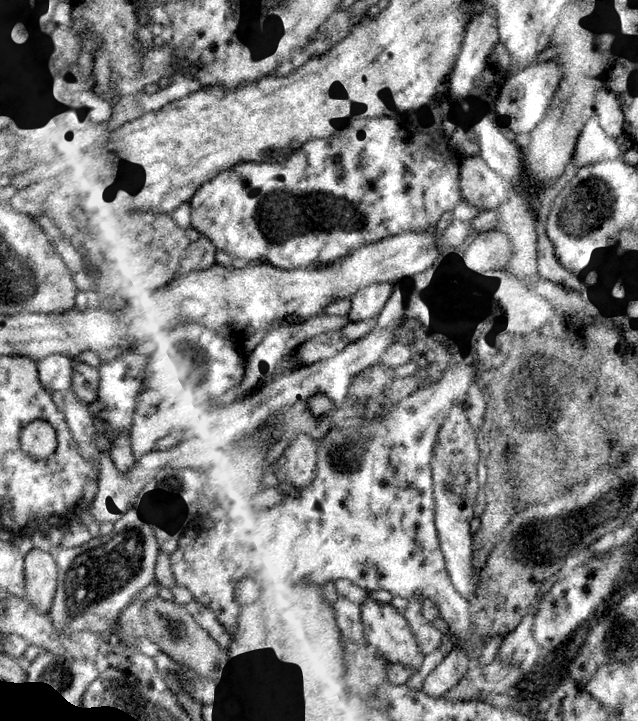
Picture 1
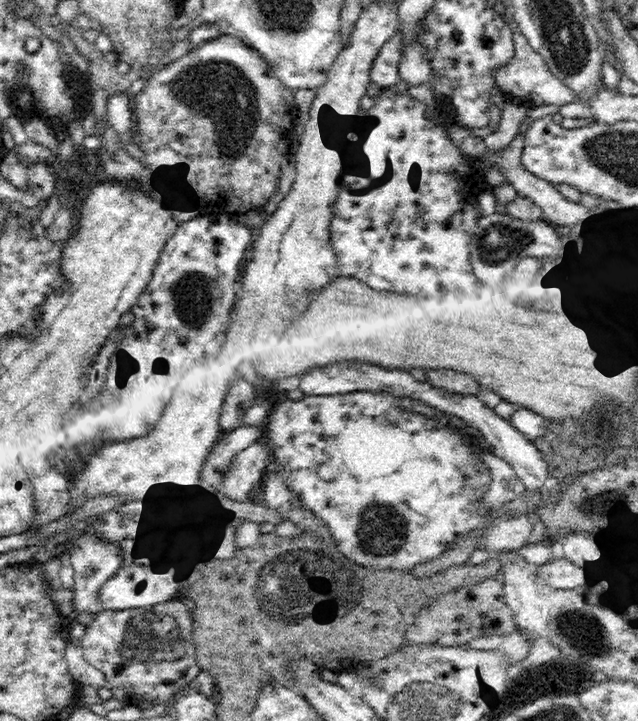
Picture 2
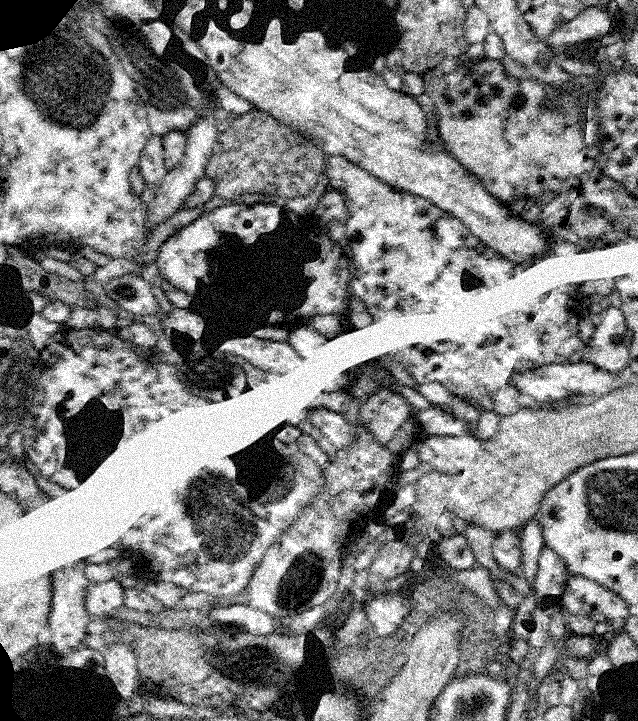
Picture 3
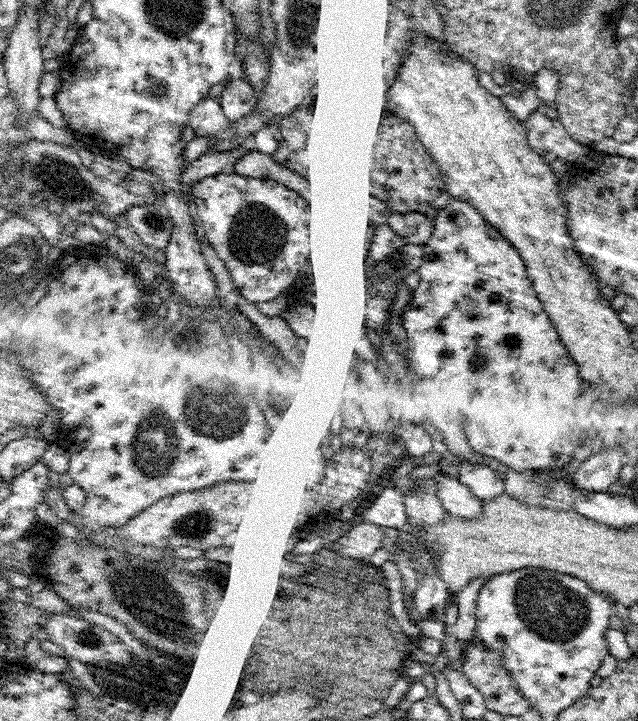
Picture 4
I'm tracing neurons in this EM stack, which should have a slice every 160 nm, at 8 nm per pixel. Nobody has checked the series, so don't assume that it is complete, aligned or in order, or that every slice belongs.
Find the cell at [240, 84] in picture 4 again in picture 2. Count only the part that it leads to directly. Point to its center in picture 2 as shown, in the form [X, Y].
[412, 69]

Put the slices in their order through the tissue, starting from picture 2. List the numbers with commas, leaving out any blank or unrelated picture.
2, 1, 4, 3

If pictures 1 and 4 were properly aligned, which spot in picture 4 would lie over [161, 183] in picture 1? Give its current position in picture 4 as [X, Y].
[476, 180]

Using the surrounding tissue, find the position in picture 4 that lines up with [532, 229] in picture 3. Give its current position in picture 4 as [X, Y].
[597, 330]

